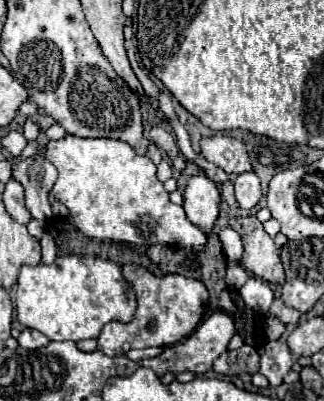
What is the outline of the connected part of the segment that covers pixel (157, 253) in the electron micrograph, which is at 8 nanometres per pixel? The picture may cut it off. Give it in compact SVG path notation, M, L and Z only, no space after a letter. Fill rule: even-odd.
M209 232L207 234L207 244L203 250L185 250L185 248L171 248L171 246L151 246L147 250L147 256L161 268L163 274L169 274L169 272L177 272L177 274L183 274L183 276L189 276L189 278L197 278L201 280L207 290L209 290L209 296L211 296L211 308L213 310L219 310L215 308L215 298L223 298L224 311L231 314L234 318L239 317L239 311L229 294L229 288L225 284L225 268L227 268L227 260L223 256L223 250L221 250L221 242L219 242L219 236L217 232ZM219 294L219 296L215 296Z

